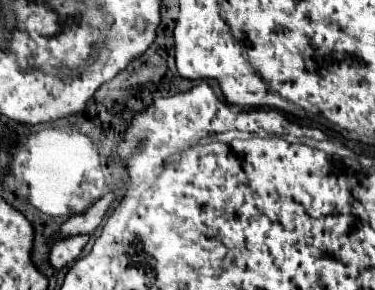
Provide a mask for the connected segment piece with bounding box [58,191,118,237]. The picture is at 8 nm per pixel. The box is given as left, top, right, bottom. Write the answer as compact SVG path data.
M110 191L108 195L104 195L102 199L98 199L84 215L74 215L70 217L62 227L58 237L70 237L70 235L84 235L84 233L94 233L94 229L102 223L106 211L110 209L110 205L118 199L118 195L114 191Z

